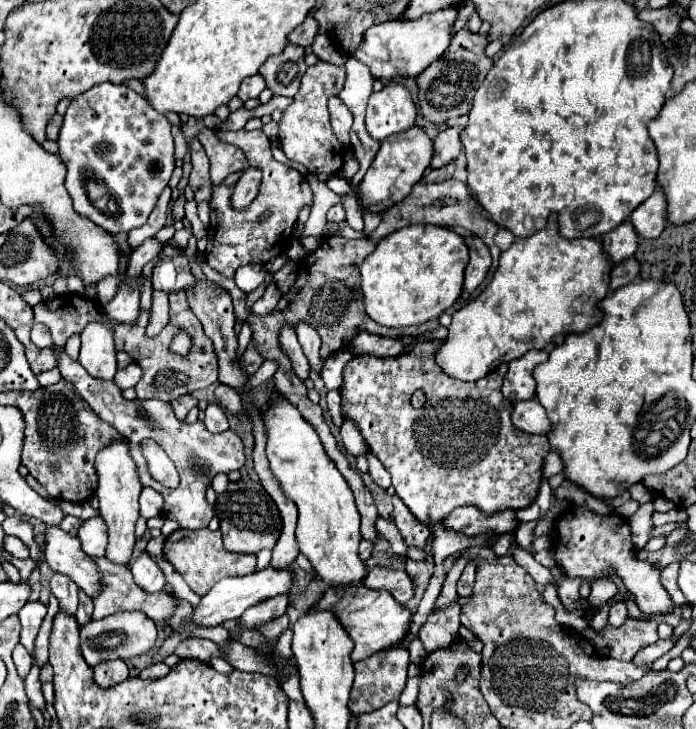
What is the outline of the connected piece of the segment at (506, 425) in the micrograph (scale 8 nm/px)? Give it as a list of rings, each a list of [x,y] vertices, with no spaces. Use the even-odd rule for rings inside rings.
[[[430,338],[430,340],[414,344],[410,352],[404,352],[396,358],[376,358],[376,356],[368,356],[368,354],[354,356],[344,368],[344,380],[340,386],[342,416],[346,420],[352,420],[358,426],[370,452],[390,472],[396,496],[408,506],[408,510],[418,520],[436,524],[434,542],[432,542],[434,573],[413,616],[408,634],[395,647],[407,648],[431,613],[446,578],[444,558],[448,558],[448,554],[452,554],[460,548],[486,544],[486,536],[482,536],[482,534],[474,536],[474,538],[458,536],[456,532],[442,528],[440,520],[458,506],[476,506],[476,508],[480,508],[482,514],[496,514],[500,510],[528,508],[536,500],[538,486],[542,480],[542,464],[550,450],[546,436],[522,432],[512,424],[512,420],[510,420],[512,402],[508,402],[500,392],[502,380],[506,374],[506,364],[500,364],[496,370],[492,370],[490,374],[486,374],[484,378],[480,378],[476,382],[460,382],[456,378],[446,376],[442,372],[442,368],[434,362],[434,350],[438,346],[440,346],[440,340]],[[416,390],[422,390],[426,396],[424,408],[412,408],[412,404],[410,404],[410,396]]]

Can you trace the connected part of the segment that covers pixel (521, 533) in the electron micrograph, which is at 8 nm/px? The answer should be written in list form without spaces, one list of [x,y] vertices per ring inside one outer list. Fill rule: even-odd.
[[[534,520],[534,522],[524,522],[524,524],[520,526],[520,530],[516,532],[516,542],[518,542],[518,546],[524,548],[524,550],[530,552],[530,554],[532,554],[530,542],[532,542],[532,532],[534,532],[534,528],[536,528],[536,520]]]

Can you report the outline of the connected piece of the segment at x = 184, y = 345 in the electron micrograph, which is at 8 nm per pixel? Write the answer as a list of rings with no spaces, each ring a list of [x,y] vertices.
[[[186,332],[176,334],[174,340],[172,340],[172,352],[176,352],[176,354],[186,354],[186,352],[190,350],[190,342],[192,342],[192,338],[190,338]]]

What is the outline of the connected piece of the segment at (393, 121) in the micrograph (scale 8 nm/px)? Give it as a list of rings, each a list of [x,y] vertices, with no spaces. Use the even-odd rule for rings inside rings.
[[[388,84],[384,86],[384,90],[370,96],[366,112],[366,132],[376,142],[384,142],[388,136],[412,128],[414,120],[416,106],[404,86]]]

